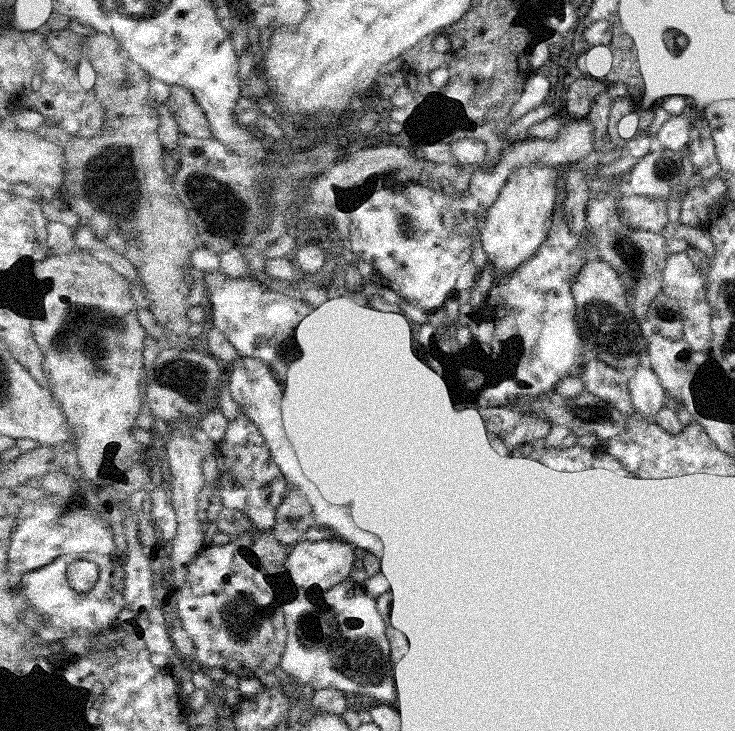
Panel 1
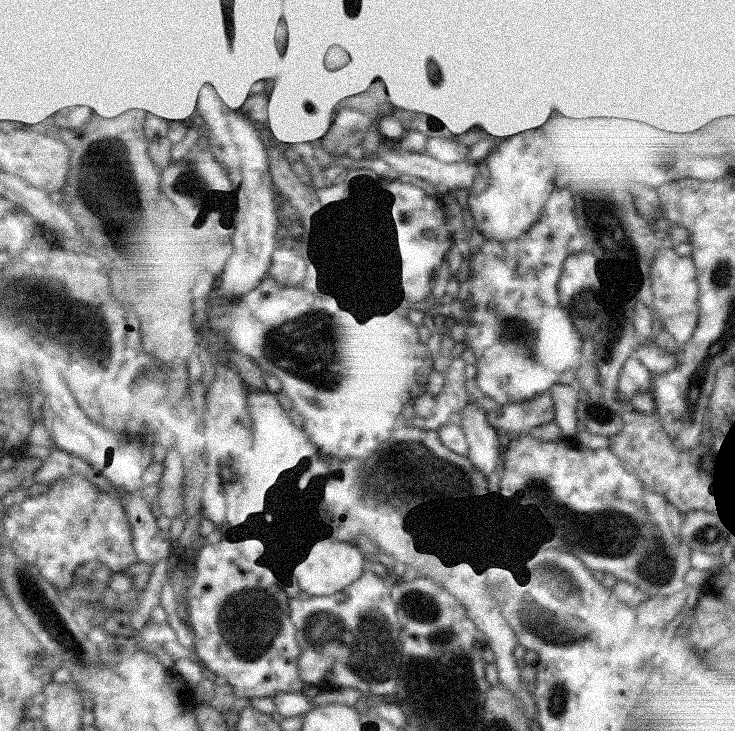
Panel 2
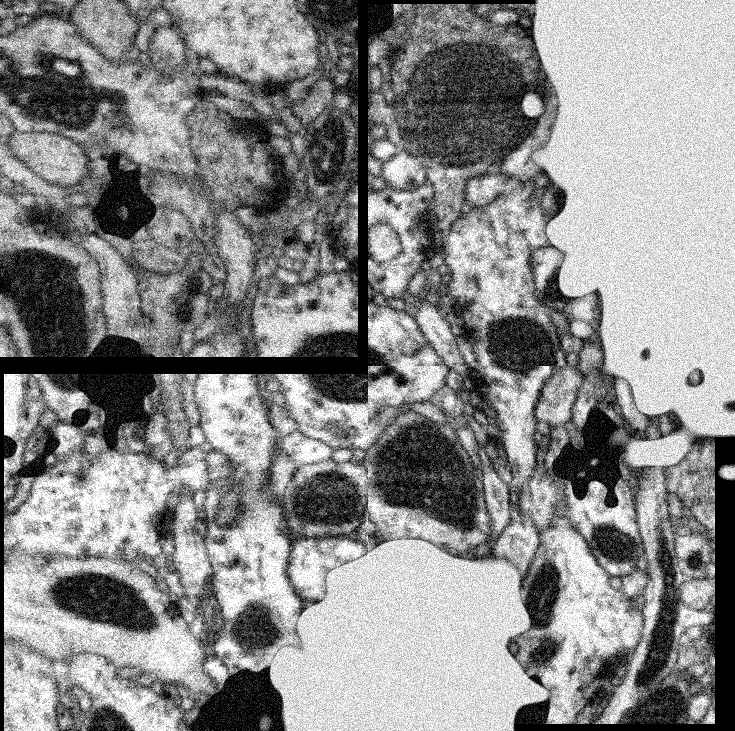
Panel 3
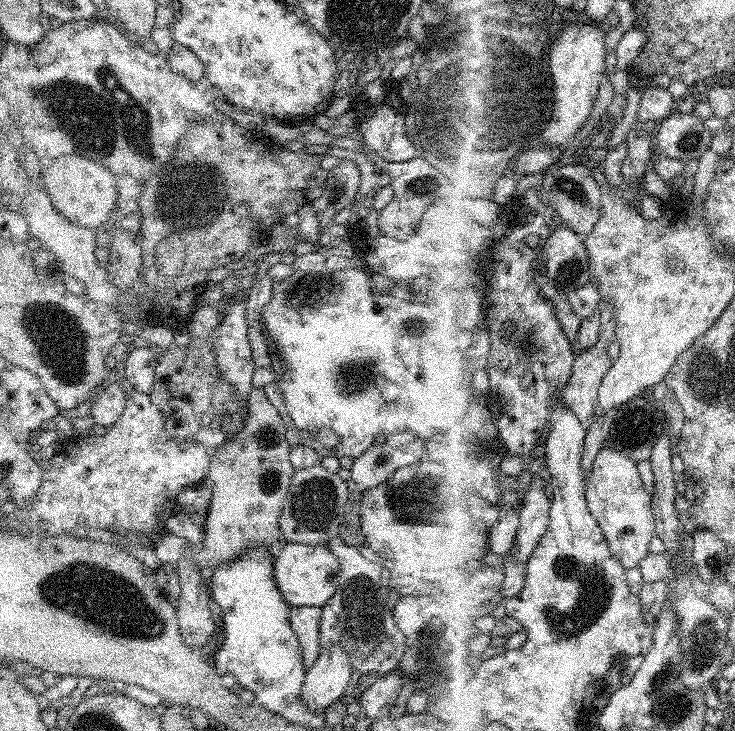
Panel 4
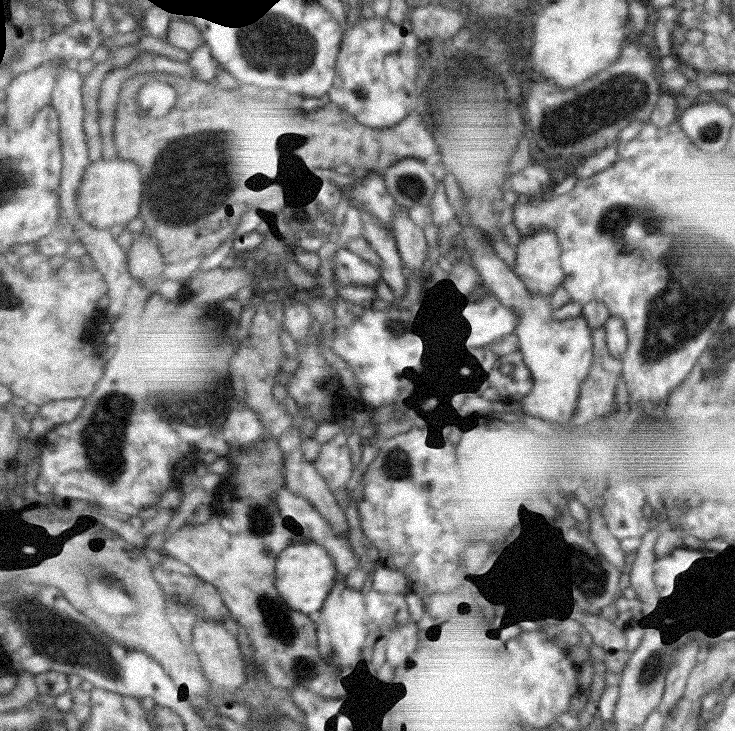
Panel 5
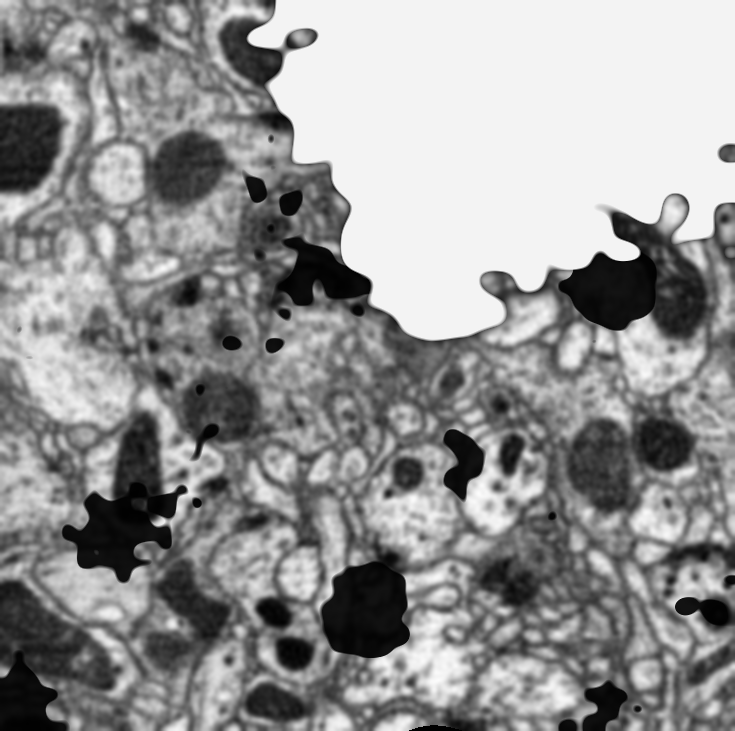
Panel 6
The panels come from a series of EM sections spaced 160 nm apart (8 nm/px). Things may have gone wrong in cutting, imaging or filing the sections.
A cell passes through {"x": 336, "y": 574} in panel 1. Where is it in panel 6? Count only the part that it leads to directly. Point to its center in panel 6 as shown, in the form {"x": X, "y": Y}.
{"x": 300, "y": 574}

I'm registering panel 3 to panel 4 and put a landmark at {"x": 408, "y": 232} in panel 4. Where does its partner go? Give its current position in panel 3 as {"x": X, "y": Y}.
{"x": 384, "y": 242}

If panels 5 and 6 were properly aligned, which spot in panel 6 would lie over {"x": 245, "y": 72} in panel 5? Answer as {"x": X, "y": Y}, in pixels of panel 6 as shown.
{"x": 229, "y": 72}

